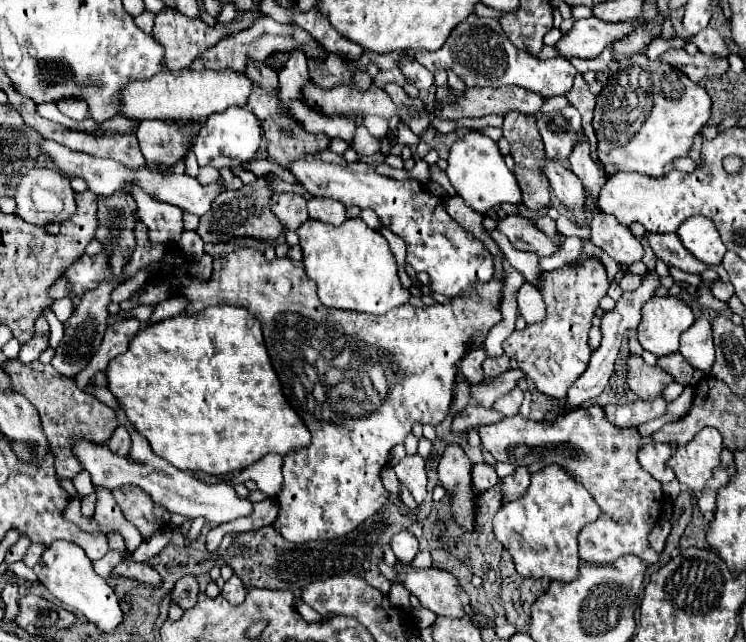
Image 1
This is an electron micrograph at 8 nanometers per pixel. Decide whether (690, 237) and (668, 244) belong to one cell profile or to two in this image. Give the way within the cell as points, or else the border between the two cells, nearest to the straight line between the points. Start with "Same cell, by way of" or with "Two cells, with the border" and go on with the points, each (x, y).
Two cells, with the border (675, 233), (679, 238), (680, 244), (683, 244), (683, 247), (689, 253), (692, 253), (692, 256), (696, 257), (696, 260), (709, 265)

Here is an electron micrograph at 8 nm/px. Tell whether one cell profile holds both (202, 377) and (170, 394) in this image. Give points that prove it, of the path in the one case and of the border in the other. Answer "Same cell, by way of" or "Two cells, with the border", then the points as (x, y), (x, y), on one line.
Same cell, by way of (184, 377)

